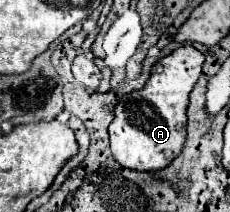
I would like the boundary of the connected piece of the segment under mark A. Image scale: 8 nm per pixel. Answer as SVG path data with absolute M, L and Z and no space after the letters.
M192 44L180 46L154 64L152 76L142 90L122 96L116 106L116 116L108 128L112 156L122 168L158 172L170 166L170 162L182 152L186 140L188 94L202 74L202 64L202 52L198 52Z

